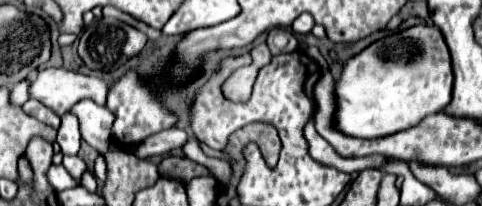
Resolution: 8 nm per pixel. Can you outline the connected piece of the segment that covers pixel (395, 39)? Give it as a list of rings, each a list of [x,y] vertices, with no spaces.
[[[418,24],[398,34],[390,34],[382,40],[372,42],[360,54],[352,56],[344,68],[340,78],[334,84],[334,126],[352,138],[382,138],[402,130],[416,126],[428,114],[442,112],[452,98],[452,66],[450,52],[444,42],[442,32],[436,26]]]

